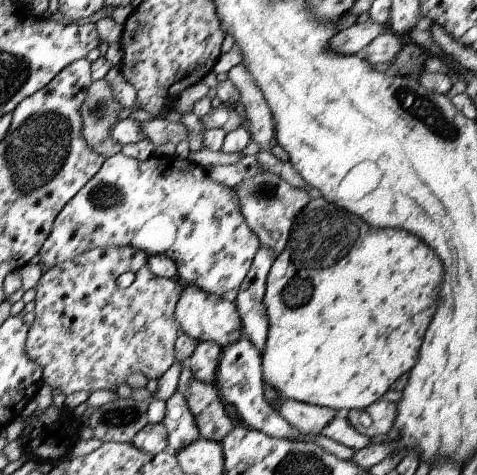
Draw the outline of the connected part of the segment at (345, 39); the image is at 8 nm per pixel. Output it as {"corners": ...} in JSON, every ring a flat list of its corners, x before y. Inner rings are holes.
{"corners":[[370,18,364,23,354,23,349,28,340,30,338,36,334,36,330,48,334,46,334,50,342,54,356,54,386,29,387,26,372,22]]}

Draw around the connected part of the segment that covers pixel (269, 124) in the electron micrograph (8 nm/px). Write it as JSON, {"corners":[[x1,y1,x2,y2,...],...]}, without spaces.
{"corners":[[242,64,227,69,227,78,238,88,240,101,244,104,245,112,250,126,251,142,260,146,260,151,271,152,274,141,274,123,272,114,262,90,256,86,254,78]]}

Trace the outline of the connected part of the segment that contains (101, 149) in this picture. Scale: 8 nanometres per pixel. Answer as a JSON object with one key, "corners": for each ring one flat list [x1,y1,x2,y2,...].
{"corners":[[105,78,94,81,87,90,80,108,82,116,82,138,86,144,105,159,121,152,123,145,112,140,110,130,118,124,122,106,114,100,110,84]]}

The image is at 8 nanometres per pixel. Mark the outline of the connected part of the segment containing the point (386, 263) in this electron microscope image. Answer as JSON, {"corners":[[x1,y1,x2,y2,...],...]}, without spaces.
{"corners":[[324,197,311,200,308,202,308,206,304,206,304,210,298,214,286,248,278,258,275,258,267,276,263,301,269,325,264,352,261,354,264,382,268,386,272,386,278,395,285,399,334,408,338,411,344,409,362,411,368,408,373,402,382,399,382,396,391,389,392,384,404,373,409,373,416,364,418,350,422,344,420,336,424,336,424,332,432,320,432,314,436,312,440,282,442,282,442,262,416,236,408,234,406,230,370,228,360,218,346,212,345,208,328,202]]}

